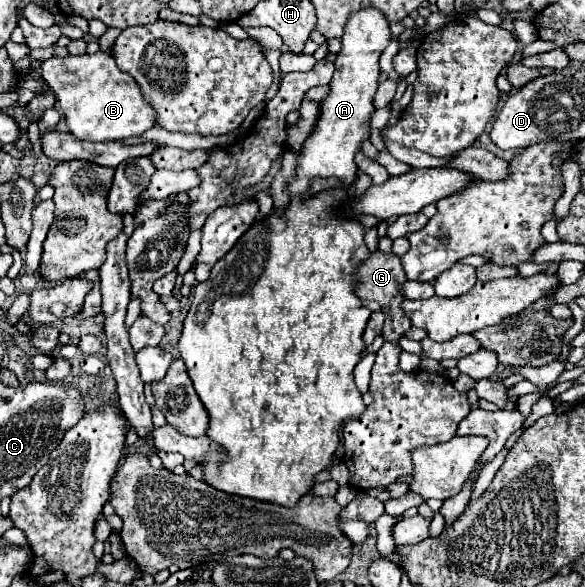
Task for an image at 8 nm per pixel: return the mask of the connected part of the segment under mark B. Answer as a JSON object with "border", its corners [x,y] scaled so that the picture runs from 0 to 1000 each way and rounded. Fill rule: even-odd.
{"border":[[[183,89],[84,99],[74,106],[70,123],[115,201],[118,225],[142,239],[214,239],[224,232],[241,232],[265,215],[265,184],[244,167],[241,150],[224,126],[203,119],[197,99]]]}

